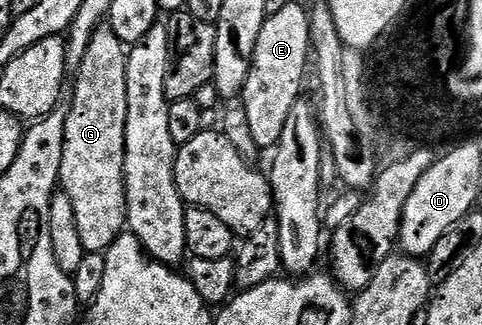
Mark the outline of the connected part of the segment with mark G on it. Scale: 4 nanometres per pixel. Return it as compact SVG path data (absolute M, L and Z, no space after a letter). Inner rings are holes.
M110 24L98 25L95 29L95 36L83 64L77 70L79 79L75 83L75 94L69 100L67 118L65 119L65 147L61 155L61 167L59 168L59 185L65 195L69 195L69 203L73 203L73 215L77 219L77 235L81 235L81 243L88 253L106 254L108 247L117 240L125 231L127 223L127 183L125 181L125 123L129 111L129 95L127 94L127 53L121 39L112 31Z

